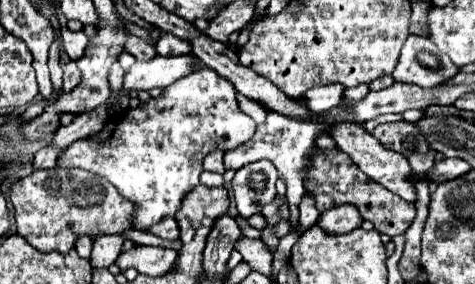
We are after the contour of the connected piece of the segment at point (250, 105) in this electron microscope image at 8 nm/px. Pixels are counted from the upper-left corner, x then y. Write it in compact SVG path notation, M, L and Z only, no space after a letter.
M236 91L236 99L238 100L240 109L253 118L257 124L264 122L267 116L267 111L261 105L253 100L248 99L238 91Z

